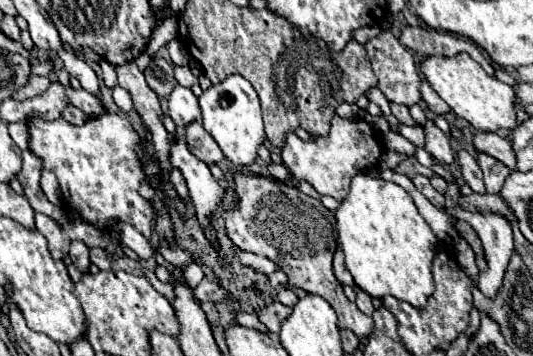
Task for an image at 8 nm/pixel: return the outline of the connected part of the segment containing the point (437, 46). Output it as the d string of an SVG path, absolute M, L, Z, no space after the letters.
M407 26L401 36L399 42L405 48L417 50L423 56L455 56L459 52L467 52L475 62L479 62L483 66L483 70L495 78L495 70L491 66L491 62L481 54L481 50L473 44L473 42L465 42L455 38L453 34L445 34L433 28L421 28L421 26Z

